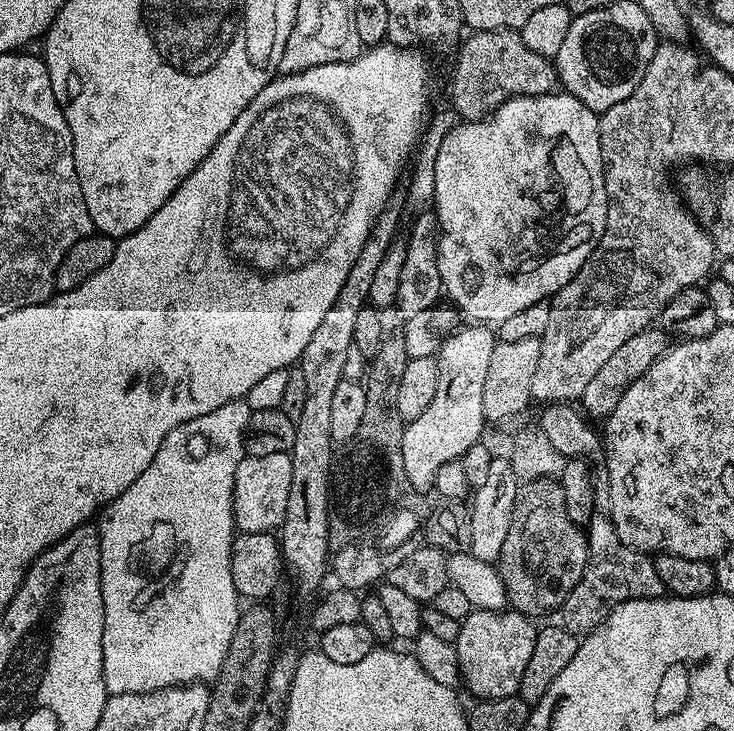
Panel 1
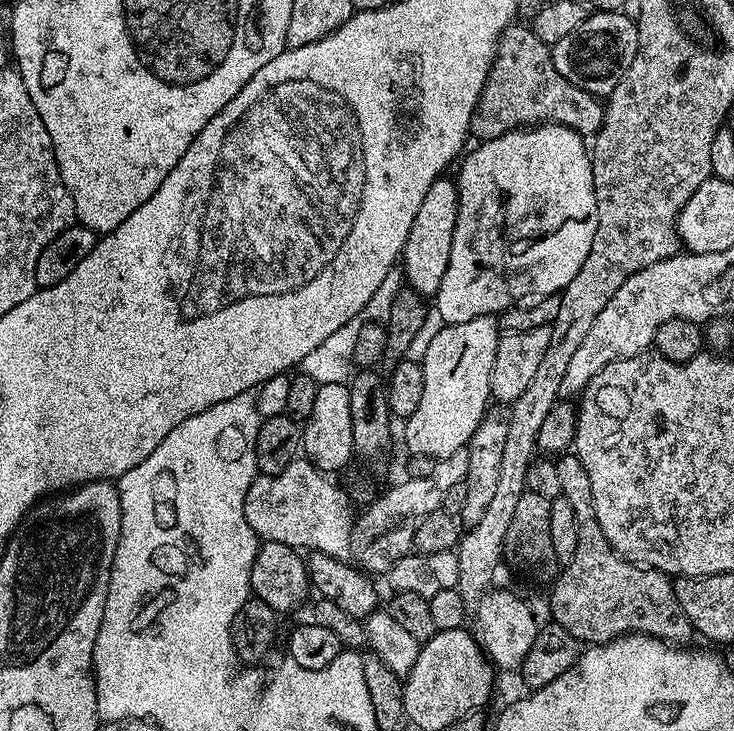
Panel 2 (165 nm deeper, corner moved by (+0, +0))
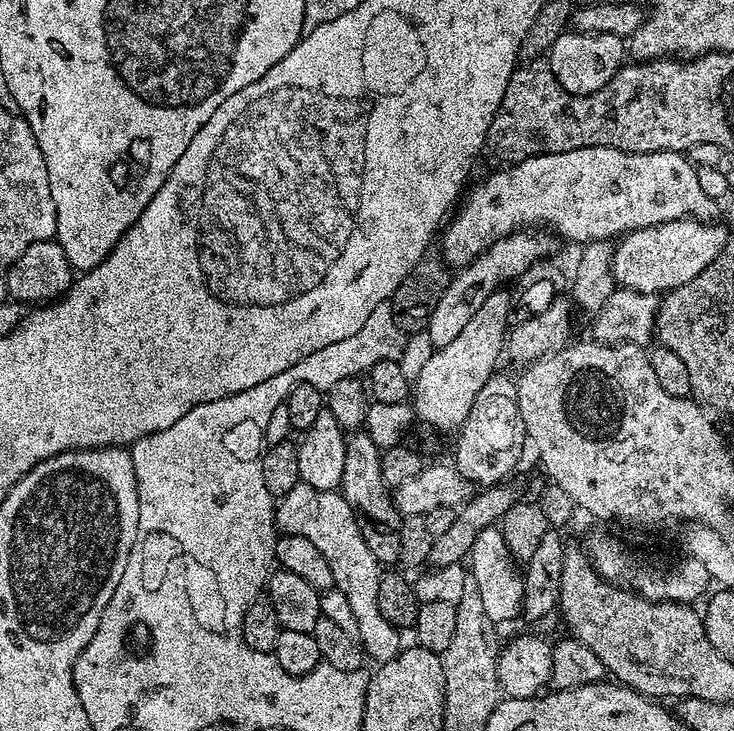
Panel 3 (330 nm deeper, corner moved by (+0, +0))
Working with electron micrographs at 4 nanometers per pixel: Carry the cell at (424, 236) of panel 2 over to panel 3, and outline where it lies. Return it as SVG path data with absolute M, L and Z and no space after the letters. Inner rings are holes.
M590 146L589 148L579 148L578 150L570 150L563 154L551 156L550 154L542 154L541 156L527 156L524 160L515 161L511 165L512 169L509 172L492 172L485 178L481 184L473 183L467 189L466 195L463 197L462 203L455 209L454 215L447 221L446 227L443 229L442 235L439 237L442 259L449 269L459 270L468 265L469 260L488 248L494 238L508 235L509 232L514 232L523 229L525 226L544 226L547 222L547 227L553 233L558 231L565 236L566 239L572 238L580 240L579 242L594 242L599 238L606 238L608 234L621 231L620 233L632 232L635 228L645 228L654 224L664 224L667 220L677 220L683 218L695 218L705 222L711 221L712 216L716 212L717 201L706 196L705 191L698 184L697 165L693 164L687 155L678 152L623 152L617 148L607 148L606 146Z

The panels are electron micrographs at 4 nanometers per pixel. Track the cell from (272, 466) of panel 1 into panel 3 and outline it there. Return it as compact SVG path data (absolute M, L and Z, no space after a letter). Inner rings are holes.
M303 482L295 484L285 496L279 497L274 508L274 519L277 529L281 533L298 534L302 538L310 538L310 542L314 542L314 546L318 546L318 550L322 550L322 558L326 558L326 562L330 562L332 583L336 590L341 591L346 596L347 605L350 606L354 618L357 620L356 636L363 644L365 653L371 659L373 656L376 662L393 660L402 651L401 633L396 625L386 618L382 618L382 610L378 610L378 582L380 581L382 565L374 558L374 554L370 554L370 549L366 546L365 539L362 538L362 530L356 521L357 515L356 509L350 507L348 499L339 491L320 490Z

